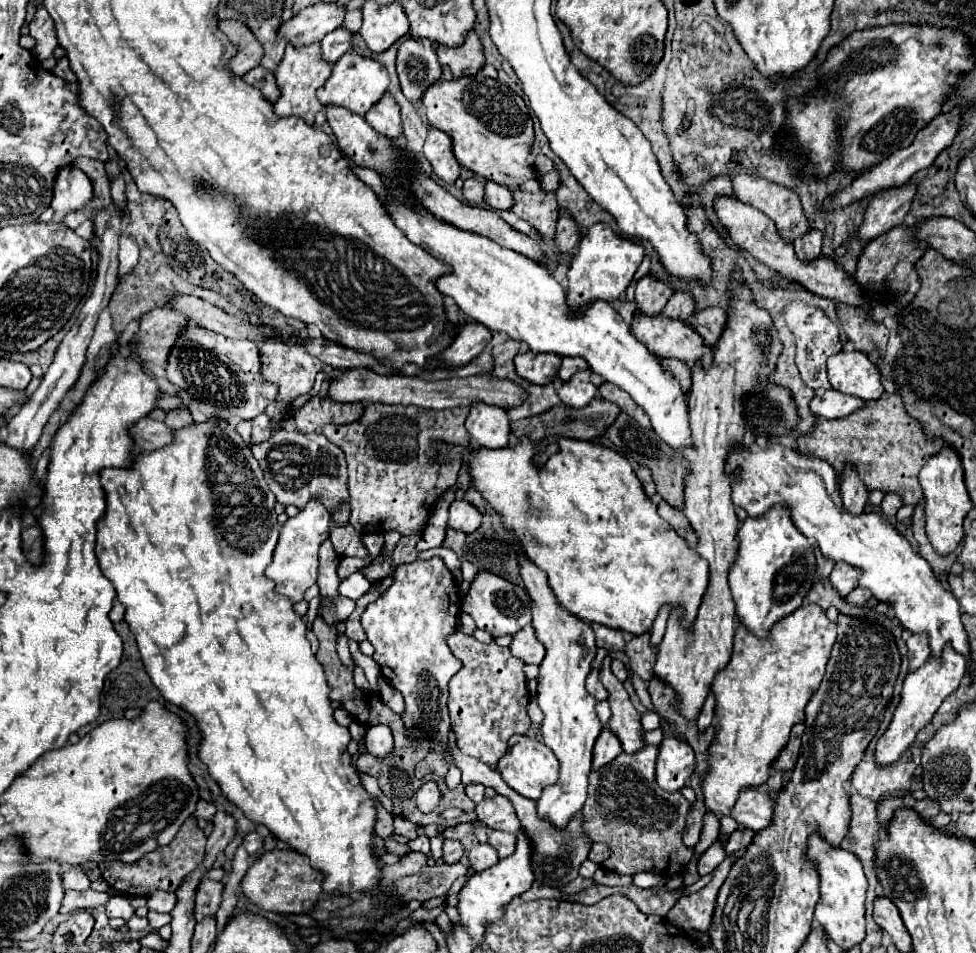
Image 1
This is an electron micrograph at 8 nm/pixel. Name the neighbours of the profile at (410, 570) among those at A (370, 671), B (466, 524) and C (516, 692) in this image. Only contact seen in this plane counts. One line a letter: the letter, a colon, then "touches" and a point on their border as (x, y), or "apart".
A: touches (378, 664)
B: apart
C: touches (450, 680)

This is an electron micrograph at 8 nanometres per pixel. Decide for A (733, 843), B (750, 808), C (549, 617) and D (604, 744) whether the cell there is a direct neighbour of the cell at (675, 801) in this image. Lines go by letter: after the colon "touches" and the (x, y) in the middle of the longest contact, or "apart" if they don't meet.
A: apart
B: apart
C: touches (587, 790)
D: touches (607, 763)

